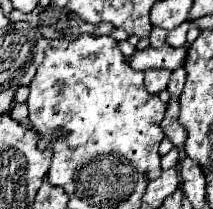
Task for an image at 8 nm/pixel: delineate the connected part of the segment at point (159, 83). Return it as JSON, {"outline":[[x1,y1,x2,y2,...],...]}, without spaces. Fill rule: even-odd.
{"outline":[[164,69,144,71,144,85,154,95,158,95,160,91,164,91,168,87,168,79,170,79,170,71,164,71]]}

